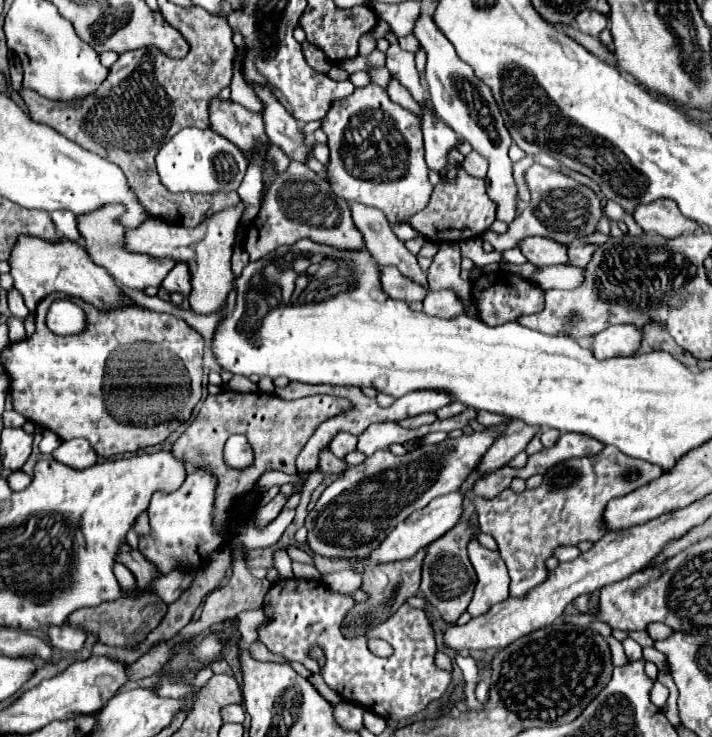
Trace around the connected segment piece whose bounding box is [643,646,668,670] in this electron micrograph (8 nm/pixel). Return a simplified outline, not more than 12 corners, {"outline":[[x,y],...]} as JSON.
{"outline":[[655,646],[643,648],[643,658],[659,670],[668,667],[667,658]]}

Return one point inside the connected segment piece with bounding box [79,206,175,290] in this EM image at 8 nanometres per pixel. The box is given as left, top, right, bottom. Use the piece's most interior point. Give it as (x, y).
(136, 271)

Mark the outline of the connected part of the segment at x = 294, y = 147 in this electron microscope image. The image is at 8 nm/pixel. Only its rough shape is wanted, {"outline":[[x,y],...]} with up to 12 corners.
{"outline":[[251,84],[263,102],[267,140],[307,164],[313,144],[271,88]]}

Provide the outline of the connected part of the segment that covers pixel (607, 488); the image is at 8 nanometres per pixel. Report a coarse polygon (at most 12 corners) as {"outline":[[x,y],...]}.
{"outline":[[615,446],[535,490],[471,496],[523,598],[559,546],[599,540],[607,502],[661,474]]}

